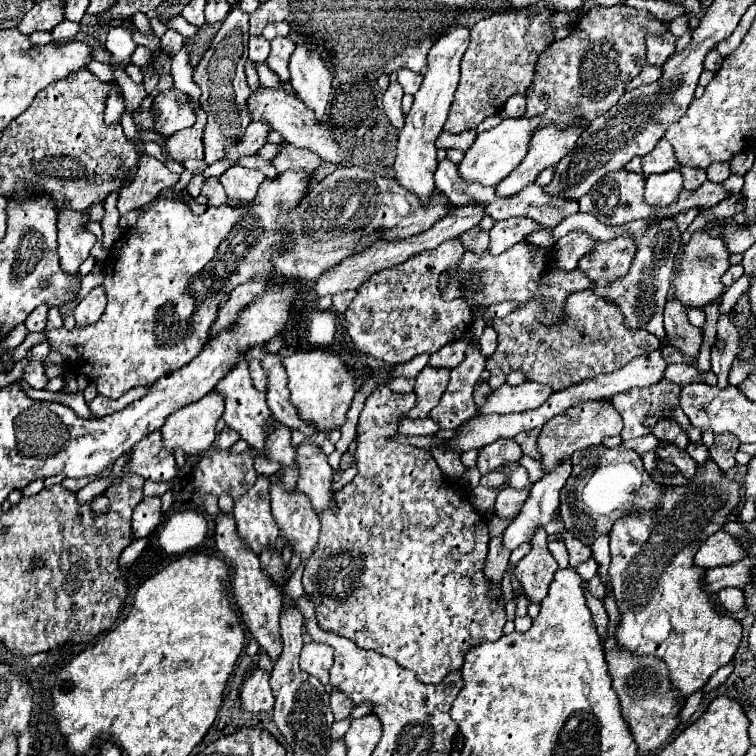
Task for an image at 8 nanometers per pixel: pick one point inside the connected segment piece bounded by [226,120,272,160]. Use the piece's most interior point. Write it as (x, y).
(256, 134)

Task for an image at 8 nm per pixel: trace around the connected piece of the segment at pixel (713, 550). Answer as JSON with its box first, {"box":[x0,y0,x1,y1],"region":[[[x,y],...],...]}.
{"box":[694,530,746,568],"region":[[[720,530],[700,546],[694,564],[698,564],[700,568],[716,568],[716,566],[734,564],[742,558],[746,558],[746,550],[736,540],[736,536]]]}

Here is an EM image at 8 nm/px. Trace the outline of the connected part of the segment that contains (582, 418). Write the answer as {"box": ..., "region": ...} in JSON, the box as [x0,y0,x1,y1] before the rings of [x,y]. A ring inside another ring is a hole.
{"box":[538,400,622,472],"region":[[[586,400],[586,402],[576,404],[574,408],[568,408],[566,412],[548,420],[538,438],[544,470],[550,472],[550,468],[554,468],[562,456],[574,454],[576,450],[588,448],[592,444],[602,444],[604,438],[618,436],[620,430],[622,430],[622,418],[614,410],[612,400]]]}

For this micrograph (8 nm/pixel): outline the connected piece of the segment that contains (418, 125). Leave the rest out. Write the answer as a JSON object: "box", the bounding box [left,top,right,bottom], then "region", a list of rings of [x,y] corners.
{"box":[394,26,470,204],"region":[[[452,26],[446,34],[438,38],[438,42],[428,52],[428,70],[424,74],[424,82],[420,90],[414,94],[414,104],[406,114],[406,124],[398,138],[398,156],[394,162],[396,178],[400,186],[414,192],[424,204],[428,202],[430,192],[434,190],[434,172],[438,166],[436,160],[436,138],[442,132],[446,122],[458,80],[460,80],[460,60],[470,42],[470,28],[468,26]]]}

